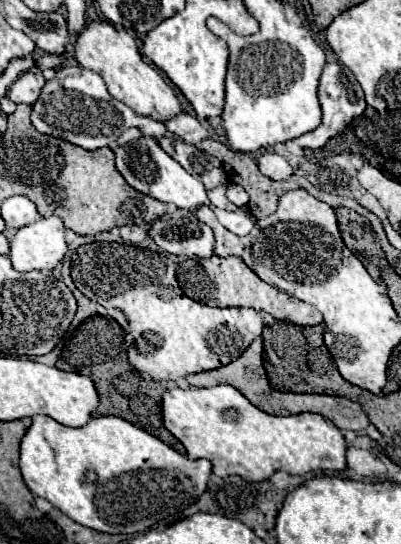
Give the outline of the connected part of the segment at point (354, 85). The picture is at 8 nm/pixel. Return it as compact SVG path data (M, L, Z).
M328 63L324 67L324 73L320 77L318 97L320 97L320 105L322 105L322 123L314 131L304 133L304 135L300 135L300 137L294 139L294 143L300 145L300 147L310 147L310 149L324 147L328 139L332 139L334 135L342 133L346 129L346 125L354 117L362 115L364 109L366 109L366 101L364 101L364 93L362 93L360 83L352 75L352 71L348 67L344 67L342 63Z

